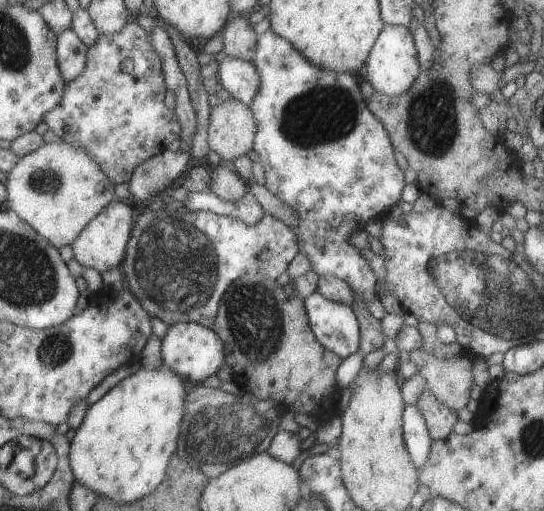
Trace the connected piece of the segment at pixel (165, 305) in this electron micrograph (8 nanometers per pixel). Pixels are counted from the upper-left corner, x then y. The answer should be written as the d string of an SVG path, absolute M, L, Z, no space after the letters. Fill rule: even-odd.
M162 208L158 211L145 209L144 212L138 216L134 223L133 230L131 231L130 239L127 243L125 251L125 258L121 266L123 273L123 279L126 279L129 290L137 297L139 304L149 313L150 316L161 319L168 327L176 325L182 322L196 322L197 324L203 325L204 327L214 327L215 319L219 310L219 303L221 302L222 294L236 281L239 277L244 274L259 274L276 280L282 273L288 271L288 265L290 261L296 257L299 253L299 245L297 237L294 235L294 231L291 227L286 226L284 222L278 220L275 216L265 213L265 216L257 221L253 226L246 225L240 220L235 220L226 216L219 216L206 210L190 211L188 209L180 209L177 212L166 211Z

